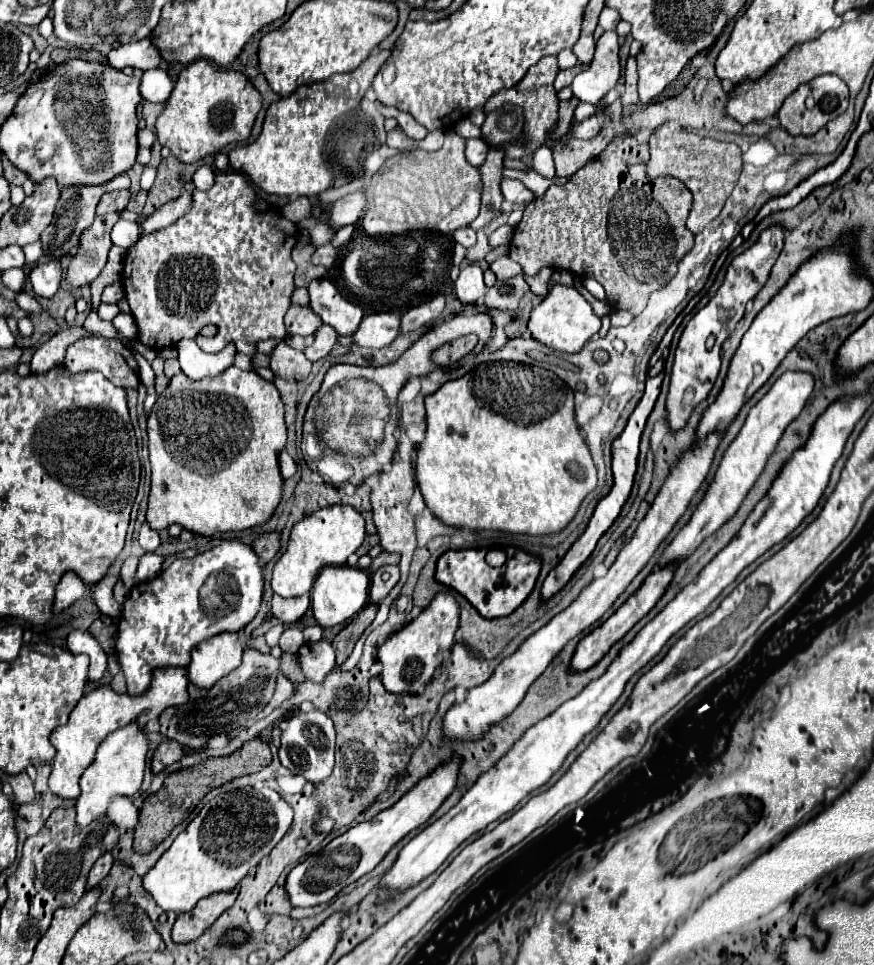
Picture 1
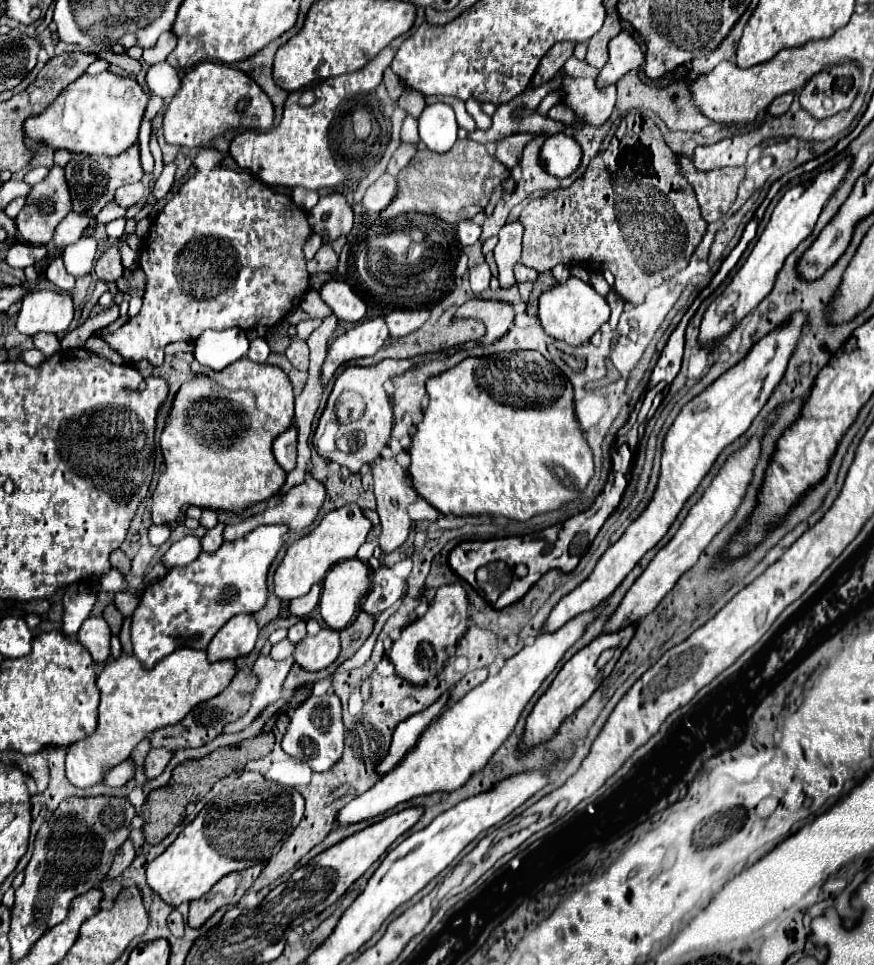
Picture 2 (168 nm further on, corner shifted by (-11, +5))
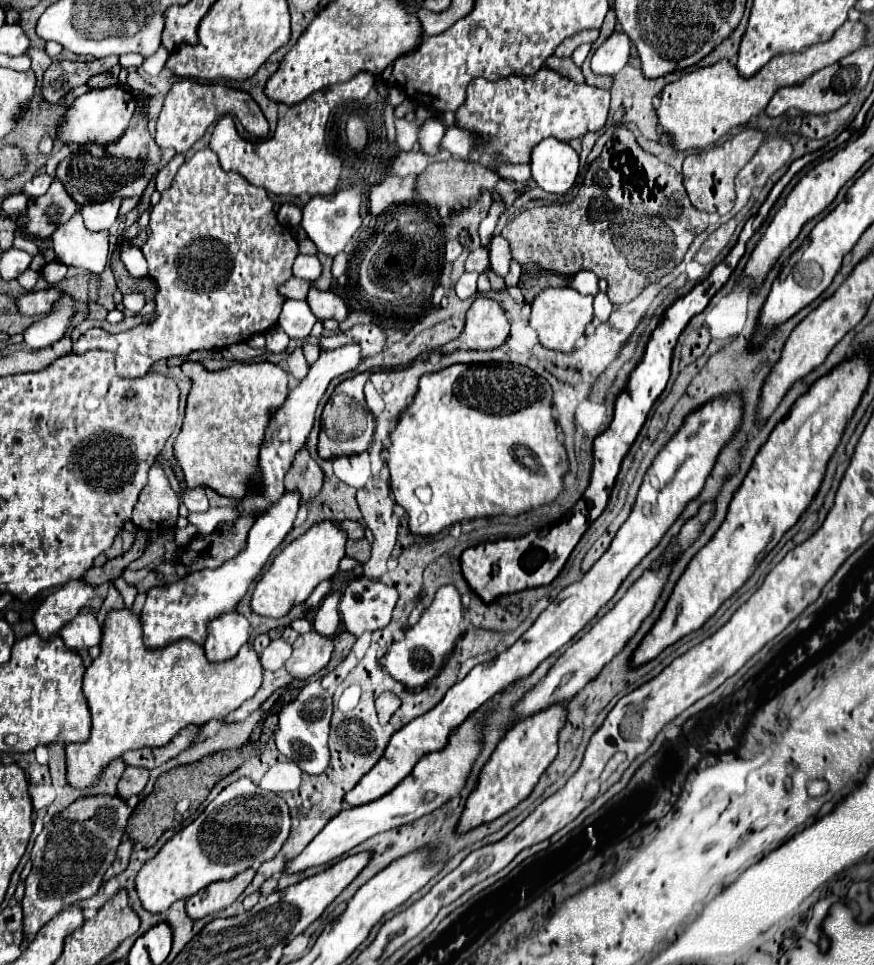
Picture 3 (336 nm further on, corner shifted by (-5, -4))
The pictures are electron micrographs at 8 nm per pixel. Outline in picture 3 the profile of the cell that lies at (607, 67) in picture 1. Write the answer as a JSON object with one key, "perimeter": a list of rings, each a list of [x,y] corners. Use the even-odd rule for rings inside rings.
{"perimeter":[[[613,32],[591,58],[591,70],[595,74],[609,74],[615,76],[621,72],[629,60],[631,42],[623,32]]]}

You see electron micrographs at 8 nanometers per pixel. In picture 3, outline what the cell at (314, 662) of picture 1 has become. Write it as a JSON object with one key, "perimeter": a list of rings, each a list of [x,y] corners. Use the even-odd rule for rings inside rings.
{"perimeter":[[[311,630],[307,634],[301,634],[293,642],[293,654],[287,660],[285,668],[293,678],[307,680],[327,666],[331,654],[333,654],[333,640]]]}

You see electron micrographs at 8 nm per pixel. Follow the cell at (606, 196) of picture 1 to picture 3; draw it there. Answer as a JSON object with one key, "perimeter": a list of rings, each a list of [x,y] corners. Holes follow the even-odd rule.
{"perimeter":[[[619,126],[611,140],[605,144],[601,156],[591,164],[585,174],[577,196],[571,202],[531,208],[515,216],[505,228],[503,236],[511,244],[513,260],[521,266],[537,264],[543,270],[551,270],[563,276],[573,276],[581,270],[591,270],[597,278],[607,280],[607,294],[613,304],[627,304],[637,298],[649,284],[659,282],[665,274],[673,272],[673,268],[683,260],[693,240],[707,228],[707,214],[697,210],[683,188],[683,176],[661,162],[657,156],[645,152],[633,132],[625,126]]]}

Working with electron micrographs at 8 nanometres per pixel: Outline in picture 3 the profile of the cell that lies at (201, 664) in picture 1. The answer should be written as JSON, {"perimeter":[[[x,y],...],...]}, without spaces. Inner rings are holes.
{"perimeter":[[[239,612],[221,614],[209,624],[209,636],[205,642],[205,656],[209,662],[231,660],[237,656],[243,644],[249,640],[249,622]]]}

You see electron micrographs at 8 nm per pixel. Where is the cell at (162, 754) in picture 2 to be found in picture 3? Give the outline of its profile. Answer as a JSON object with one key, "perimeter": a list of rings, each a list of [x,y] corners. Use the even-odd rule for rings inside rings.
{"perimeter":[[[129,766],[125,768],[121,780],[119,780],[119,796],[123,798],[129,798],[133,794],[141,794],[145,784],[149,780],[149,772],[147,770],[141,770],[141,768],[135,768],[135,766]]]}

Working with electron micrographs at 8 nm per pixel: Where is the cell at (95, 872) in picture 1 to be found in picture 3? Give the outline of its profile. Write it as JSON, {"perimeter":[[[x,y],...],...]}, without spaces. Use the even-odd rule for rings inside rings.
{"perimeter":[[[125,838],[125,840],[121,842],[119,850],[117,850],[117,858],[115,858],[113,866],[105,872],[105,882],[107,882],[109,878],[113,878],[113,876],[121,874],[121,872],[127,868],[127,864],[129,864],[129,856],[131,856],[131,848],[133,848],[133,842]]]}

